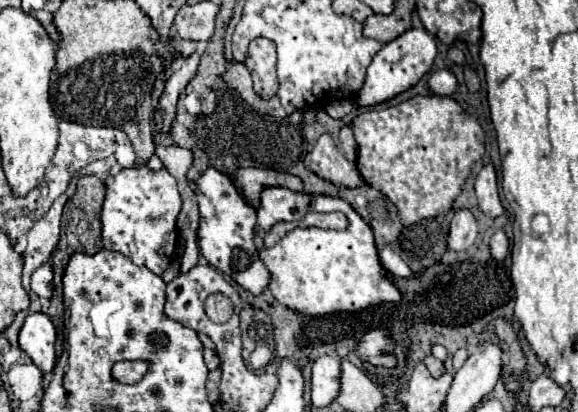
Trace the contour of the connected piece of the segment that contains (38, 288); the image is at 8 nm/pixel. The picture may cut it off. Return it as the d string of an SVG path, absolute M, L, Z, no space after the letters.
M42 264L34 274L32 274L32 292L40 298L50 298L52 296L52 266Z

